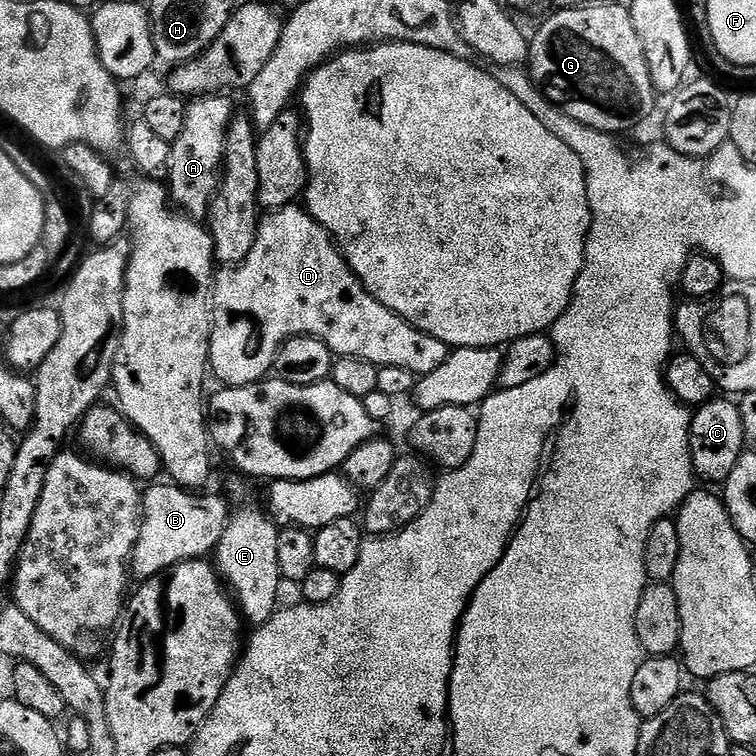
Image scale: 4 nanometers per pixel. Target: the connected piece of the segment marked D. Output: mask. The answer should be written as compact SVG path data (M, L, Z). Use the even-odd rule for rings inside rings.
M304 206L277 208L261 219L254 250L250 250L241 264L221 267L215 273L210 304L210 372L221 380L221 385L230 388L259 384L265 379L273 371L278 350L291 336L317 336L337 357L358 358L377 368L402 366L402 370L410 370L418 378L430 374L430 370L438 370L450 355L446 342L419 332L365 290L352 273L352 267L344 261L336 241Z

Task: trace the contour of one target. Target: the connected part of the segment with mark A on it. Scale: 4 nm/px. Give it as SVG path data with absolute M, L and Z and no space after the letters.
M224 94L201 96L188 104L184 132L171 144L170 170L167 187L170 199L179 211L193 220L203 221L212 205L212 199L220 191L220 177L224 167L226 134L232 124L234 109Z

